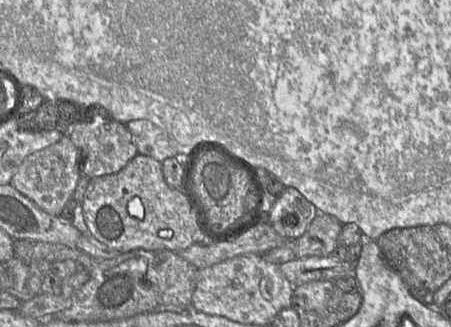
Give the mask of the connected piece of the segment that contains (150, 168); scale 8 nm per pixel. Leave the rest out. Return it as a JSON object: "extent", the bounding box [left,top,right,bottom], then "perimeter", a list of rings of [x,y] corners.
{"extent":[81,154,204,253],"perimeter":[[[137,154],[115,174],[91,178],[81,204],[90,234],[121,253],[136,249],[180,252],[204,239],[186,197],[166,183],[162,163],[146,155]]]}

